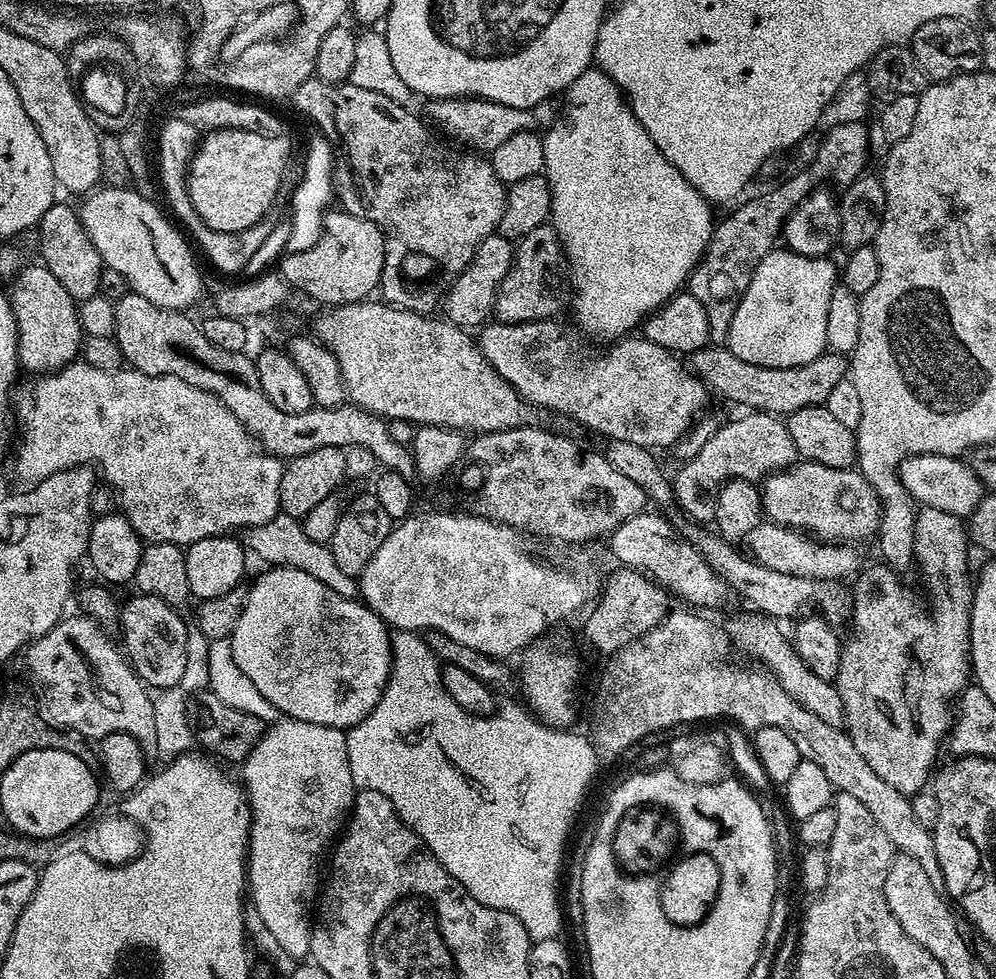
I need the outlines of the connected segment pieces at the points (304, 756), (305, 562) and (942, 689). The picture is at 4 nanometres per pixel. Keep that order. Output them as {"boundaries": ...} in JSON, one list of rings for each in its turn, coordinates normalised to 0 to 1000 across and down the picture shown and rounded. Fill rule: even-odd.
{"boundaries":[[[[281,733],[266,747],[259,762],[251,766],[251,770],[245,775],[243,788],[243,804],[249,815],[249,826],[253,828],[253,843],[249,849],[247,900],[252,926],[259,930],[263,942],[267,942],[271,954],[275,954],[286,978],[308,978],[315,943],[315,924],[323,907],[321,882],[324,878],[326,882],[327,871],[334,865],[339,851],[346,845],[353,828],[353,818],[357,816],[359,808],[351,791],[346,745]]],[[[278,524],[276,529],[263,537],[250,539],[246,542],[245,554],[248,561],[253,563],[272,579],[297,580],[312,586],[324,598],[331,600],[343,610],[355,611],[352,605],[345,605],[345,597],[359,597],[358,591],[347,586],[335,571],[335,566],[330,557],[315,554],[307,545],[302,532],[285,524]]],[[[925,518],[920,524],[918,576],[921,581],[924,579],[924,584],[928,587],[929,594],[932,596],[932,605],[936,608],[936,618],[933,619],[932,625],[916,610],[915,603],[904,593],[907,591],[891,578],[883,578],[884,580],[868,579],[866,583],[858,589],[857,596],[859,596],[859,598],[854,598],[853,601],[855,606],[853,641],[856,641],[856,646],[852,648],[851,654],[849,650],[849,653],[846,655],[844,672],[841,676],[841,688],[837,696],[847,721],[849,747],[852,754],[857,758],[857,762],[861,765],[861,770],[865,770],[865,774],[869,774],[869,779],[878,785],[878,791],[882,791],[882,795],[887,795],[890,799],[894,799],[894,803],[898,803],[898,807],[902,807],[913,815],[925,808],[925,806],[931,802],[928,801],[931,797],[933,800],[934,794],[941,783],[940,771],[943,770],[944,764],[946,768],[946,761],[949,759],[958,734],[958,727],[954,719],[952,723],[952,715],[959,716],[964,708],[973,702],[974,699],[974,667],[976,657],[974,656],[974,648],[972,645],[974,644],[974,631],[976,630],[978,588],[977,585],[976,588],[972,585],[972,560],[974,561],[974,543],[965,528],[959,527],[958,525],[950,525],[950,521],[938,521],[937,519]]]]}

